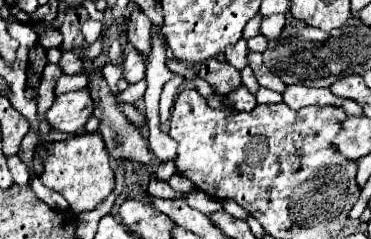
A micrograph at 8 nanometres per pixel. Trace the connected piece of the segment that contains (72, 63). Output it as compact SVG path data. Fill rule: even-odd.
M67 51L62 54L59 66L64 74L74 75L83 68L83 62L79 60L78 55Z

